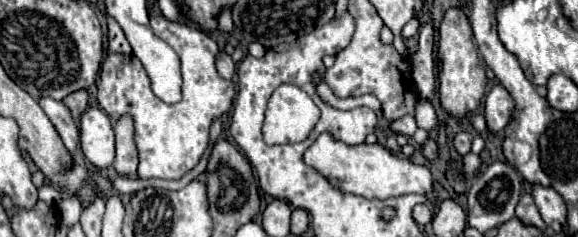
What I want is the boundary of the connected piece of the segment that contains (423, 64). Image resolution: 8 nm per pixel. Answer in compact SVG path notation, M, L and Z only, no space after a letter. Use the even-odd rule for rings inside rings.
M431 19L419 30L417 54L412 54L409 61L412 66L412 80L416 83L419 96L430 100L435 92L436 74L433 59L435 30Z

